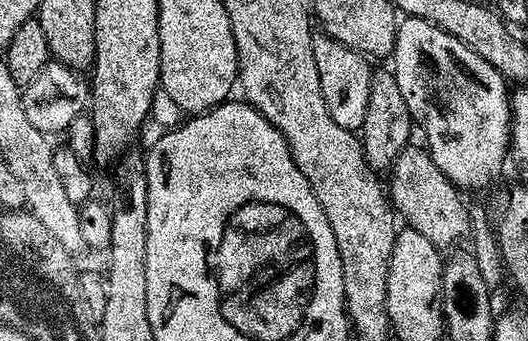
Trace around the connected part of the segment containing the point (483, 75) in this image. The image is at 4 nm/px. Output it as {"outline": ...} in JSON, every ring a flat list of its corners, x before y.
{"outline":[[418,16,398,23,391,63,410,116,425,126,425,148,435,166,465,192,493,181,505,160,507,164,512,143,512,101,505,77,454,35]]}

